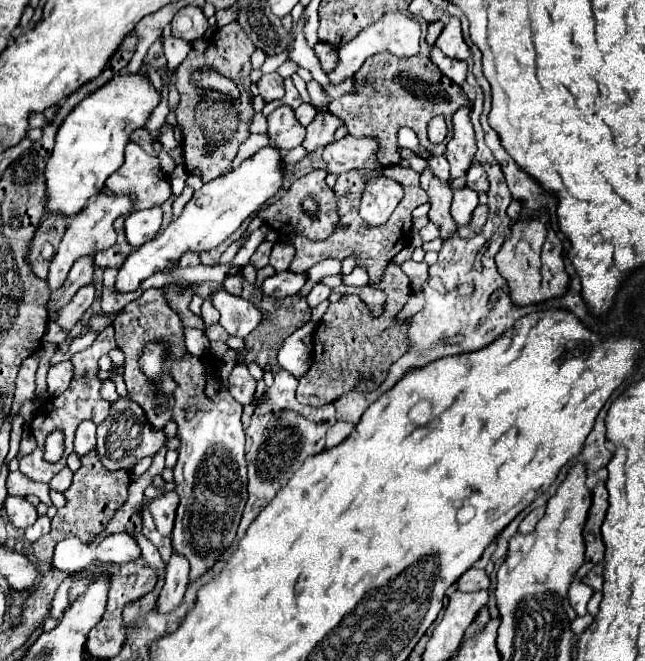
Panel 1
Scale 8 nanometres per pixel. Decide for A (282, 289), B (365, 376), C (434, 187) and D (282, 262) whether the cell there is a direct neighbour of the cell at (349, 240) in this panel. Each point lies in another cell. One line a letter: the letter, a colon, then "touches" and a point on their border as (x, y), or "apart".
A: touches (297, 271)
B: touches (381, 273)
C: touches (423, 189)
D: touches (293, 255)

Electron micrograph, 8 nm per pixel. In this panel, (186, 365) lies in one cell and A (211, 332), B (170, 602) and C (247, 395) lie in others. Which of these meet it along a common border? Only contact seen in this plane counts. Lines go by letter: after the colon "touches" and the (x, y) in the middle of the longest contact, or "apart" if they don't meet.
A: apart
B: touches (187, 560)
C: touches (234, 398)

